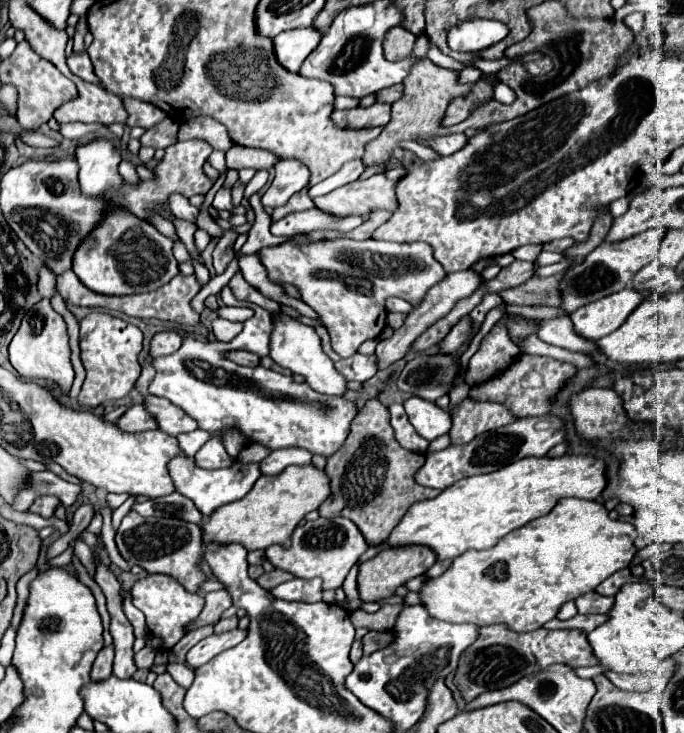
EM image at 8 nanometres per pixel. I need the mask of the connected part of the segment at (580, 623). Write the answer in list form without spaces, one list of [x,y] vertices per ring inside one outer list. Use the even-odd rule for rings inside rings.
[[[575,615],[573,619],[567,619],[567,621],[551,619],[545,627],[547,629],[579,629],[579,631],[591,633],[595,627],[603,625],[607,619],[609,619],[607,615]]]

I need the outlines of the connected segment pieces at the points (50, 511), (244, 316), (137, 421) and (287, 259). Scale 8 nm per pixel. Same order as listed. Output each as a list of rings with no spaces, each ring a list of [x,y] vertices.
[[[47,495],[45,497],[37,497],[35,503],[29,507],[29,513],[37,513],[37,515],[49,519],[49,517],[55,515],[57,505],[59,505],[57,497],[47,497]]]
[[[219,307],[217,309],[217,315],[227,319],[227,321],[247,321],[247,319],[253,317],[253,309],[247,309],[247,307]]]
[[[145,403],[133,405],[117,423],[123,431],[129,431],[129,433],[137,433],[137,431],[145,431],[145,429],[157,429],[157,421],[147,413]]]
[[[297,235],[295,241],[261,249],[259,257],[273,283],[285,281],[299,287],[303,301],[321,315],[333,339],[333,349],[341,357],[355,355],[363,341],[379,337],[387,315],[387,297],[403,297],[417,307],[425,293],[447,275],[427,243],[387,243],[375,239],[307,243],[305,235]]]

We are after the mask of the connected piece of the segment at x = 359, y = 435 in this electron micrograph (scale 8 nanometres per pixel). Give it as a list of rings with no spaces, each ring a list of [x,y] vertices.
[[[371,399],[355,415],[355,419],[351,423],[351,433],[345,439],[345,443],[333,455],[327,457],[325,471],[331,477],[331,497],[327,501],[323,501],[323,505],[319,507],[319,515],[321,517],[343,515],[343,517],[351,519],[361,529],[367,543],[377,545],[389,537],[389,533],[395,529],[395,525],[401,521],[401,517],[407,513],[407,509],[415,501],[425,501],[425,499],[433,499],[439,495],[439,489],[427,489],[427,487],[421,487],[415,483],[415,473],[423,465],[425,465],[423,453],[407,451],[397,443],[397,439],[393,435],[393,427],[389,423],[389,409],[385,405],[381,405],[377,399]]]

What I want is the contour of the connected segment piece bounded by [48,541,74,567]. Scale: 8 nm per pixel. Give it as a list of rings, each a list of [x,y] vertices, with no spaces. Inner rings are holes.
[[[72,541],[65,552],[53,559],[50,559],[48,564],[50,565],[50,567],[64,567],[71,562],[73,554],[74,542]]]

